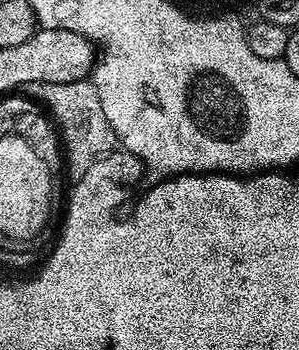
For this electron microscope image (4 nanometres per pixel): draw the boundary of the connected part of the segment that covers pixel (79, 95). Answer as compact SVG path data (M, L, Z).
M92 80L31 83L24 86L23 93L40 106L56 125L63 146L63 165L66 170L69 168L70 178L87 175L100 157L110 156L118 148L117 136L115 131L111 131L111 123L107 123L99 91L95 91Z

